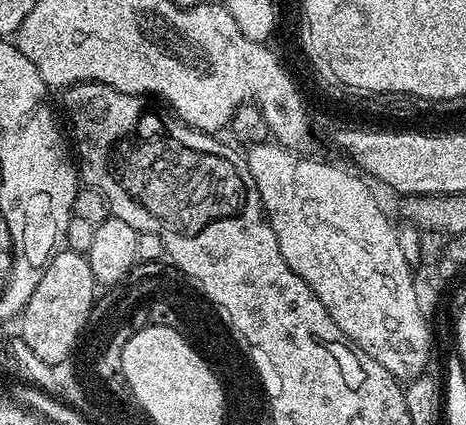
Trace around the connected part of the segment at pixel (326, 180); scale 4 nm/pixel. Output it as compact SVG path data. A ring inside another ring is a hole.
M270 140L251 145L248 150L245 156L249 175L253 175L257 183L264 214L277 235L277 245L281 247L281 255L285 255L285 263L289 263L293 273L305 279L313 295L321 299L325 311L329 311L338 329L356 349L368 353L395 377L422 376L432 360L427 356L427 330L416 309L403 256L391 234L391 218L383 214L378 199L366 185L368 182L362 176L354 177L347 170L330 165L330 160L299 156Z

